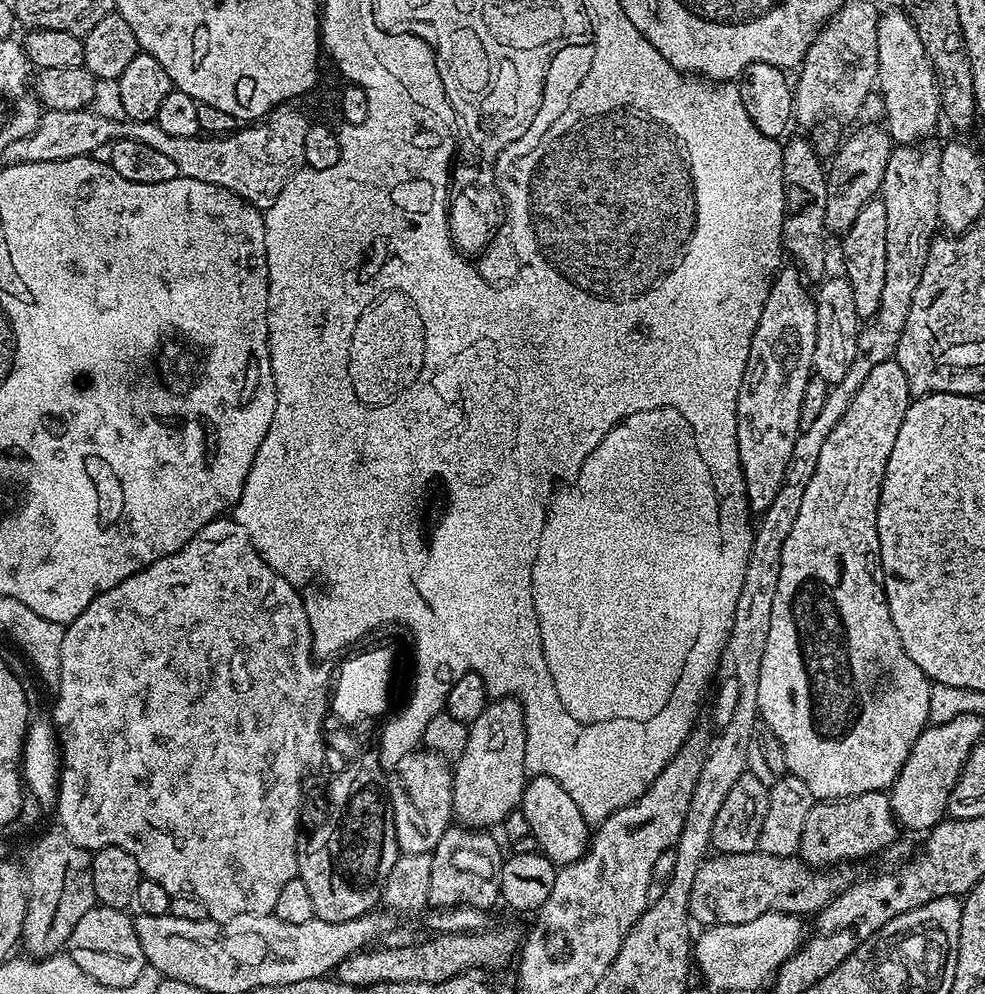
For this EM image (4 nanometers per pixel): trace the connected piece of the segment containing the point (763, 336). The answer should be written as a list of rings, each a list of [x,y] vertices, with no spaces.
[[[784,266],[775,273],[762,306],[762,318],[758,318],[758,326],[750,342],[750,354],[746,358],[746,370],[742,374],[742,386],[736,399],[738,458],[742,466],[748,507],[756,514],[764,512],[766,506],[774,502],[782,486],[782,478],[786,478],[786,462],[790,462],[794,442],[802,431],[802,394],[806,394],[806,382],[814,375],[812,363],[816,345],[816,302],[813,293],[807,292],[803,286],[801,273],[795,267]]]

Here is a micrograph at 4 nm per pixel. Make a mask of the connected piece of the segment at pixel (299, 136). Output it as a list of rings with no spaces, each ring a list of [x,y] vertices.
[[[290,104],[280,105],[259,124],[241,127],[228,136],[199,135],[190,138],[174,138],[151,120],[110,120],[88,108],[45,111],[41,115],[40,124],[33,132],[6,146],[2,159],[5,165],[58,162],[79,156],[91,156],[99,153],[99,148],[107,149],[118,140],[137,140],[146,142],[146,146],[154,146],[154,150],[166,154],[166,158],[170,158],[170,162],[178,166],[180,175],[197,179],[198,182],[222,186],[255,208],[266,210],[276,204],[283,186],[305,165],[306,130],[310,120],[301,109],[298,111],[292,107],[294,106]]]

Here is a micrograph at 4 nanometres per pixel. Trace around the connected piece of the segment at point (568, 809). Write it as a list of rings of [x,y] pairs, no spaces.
[[[533,776],[525,783],[524,797],[520,799],[519,811],[526,814],[530,835],[536,840],[539,851],[548,856],[557,866],[572,864],[581,860],[590,843],[590,825],[578,810],[574,798],[562,790],[558,782],[549,776]]]

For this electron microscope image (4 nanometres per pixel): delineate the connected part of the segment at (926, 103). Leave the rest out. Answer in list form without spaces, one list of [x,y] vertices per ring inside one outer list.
[[[904,11],[884,12],[878,22],[878,96],[884,99],[884,116],[888,135],[892,138],[893,145],[915,146],[927,141],[928,136],[936,128],[936,123],[941,123],[942,113],[940,99],[934,82],[934,74],[930,62],[926,58],[926,50],[922,50],[922,38],[918,38],[918,30]]]

